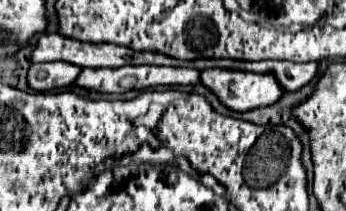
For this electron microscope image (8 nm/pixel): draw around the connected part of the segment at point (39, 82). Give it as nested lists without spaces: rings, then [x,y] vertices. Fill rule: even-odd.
[[[65,61],[53,63],[33,63],[29,69],[29,87],[35,91],[51,91],[69,87],[79,77],[81,67],[65,65]]]

